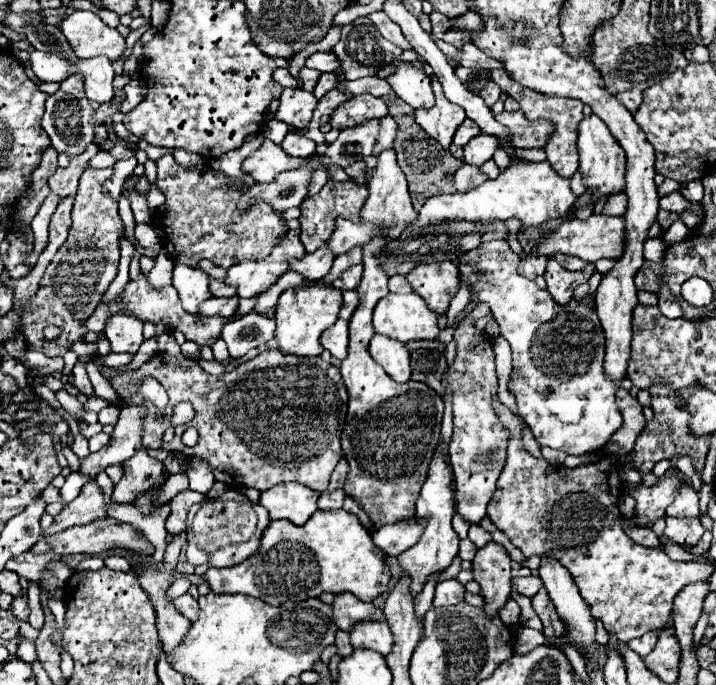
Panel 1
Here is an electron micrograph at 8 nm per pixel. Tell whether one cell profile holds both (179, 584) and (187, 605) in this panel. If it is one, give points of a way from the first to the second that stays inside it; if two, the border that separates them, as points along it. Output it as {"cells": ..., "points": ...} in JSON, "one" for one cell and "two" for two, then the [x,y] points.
{"cells":"two","points":[[173,602],[178,597],[181,597],[182,595],[184,595],[184,593],[188,592]]}

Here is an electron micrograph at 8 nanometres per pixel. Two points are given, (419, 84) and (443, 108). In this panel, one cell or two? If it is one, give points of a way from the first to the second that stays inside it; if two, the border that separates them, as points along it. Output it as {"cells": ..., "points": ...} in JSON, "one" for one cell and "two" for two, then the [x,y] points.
{"cells":"two","points":[[416,110],[431,109],[435,105],[435,95],[432,89],[431,80]]}

